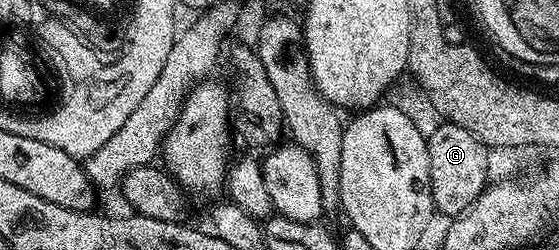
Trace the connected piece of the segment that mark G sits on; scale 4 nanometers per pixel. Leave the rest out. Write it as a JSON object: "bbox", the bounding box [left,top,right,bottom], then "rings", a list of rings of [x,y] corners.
{"bbox":[426,123,491,219],"rings":[[[439,123],[432,133],[426,134],[429,151],[429,179],[431,194],[436,214],[444,213],[447,219],[460,217],[489,184],[487,168],[491,161],[487,158],[488,146],[483,145],[465,127],[457,127],[450,123]]]}

